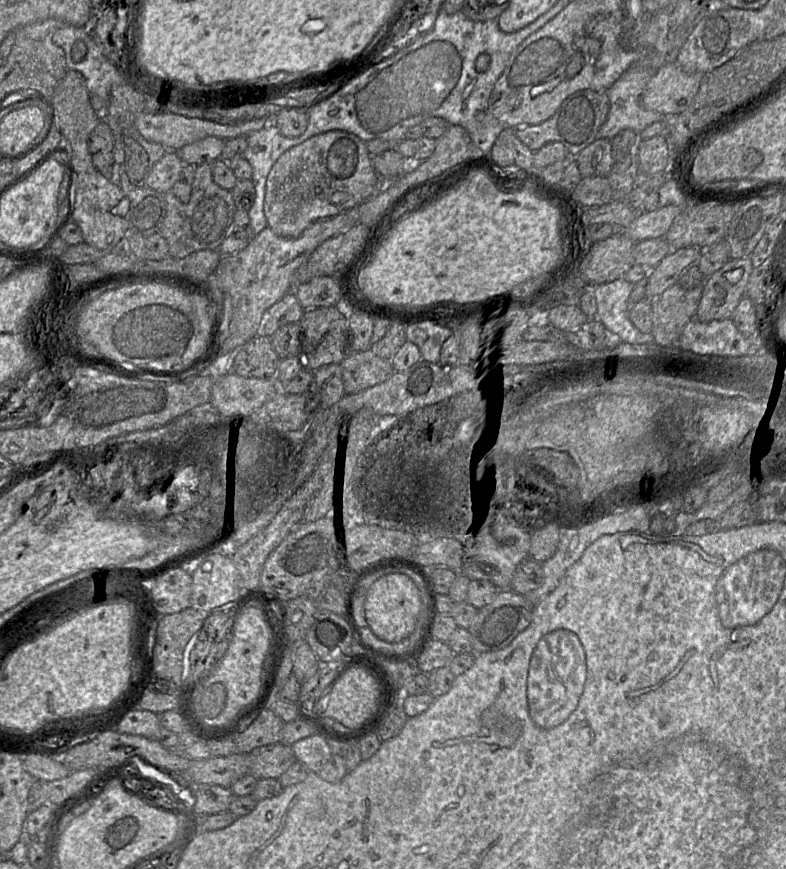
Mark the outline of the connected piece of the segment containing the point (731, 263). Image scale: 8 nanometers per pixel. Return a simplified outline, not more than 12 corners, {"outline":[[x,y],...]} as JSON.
{"outline":[[730,259],[706,277],[695,318],[731,318],[753,264]]}

